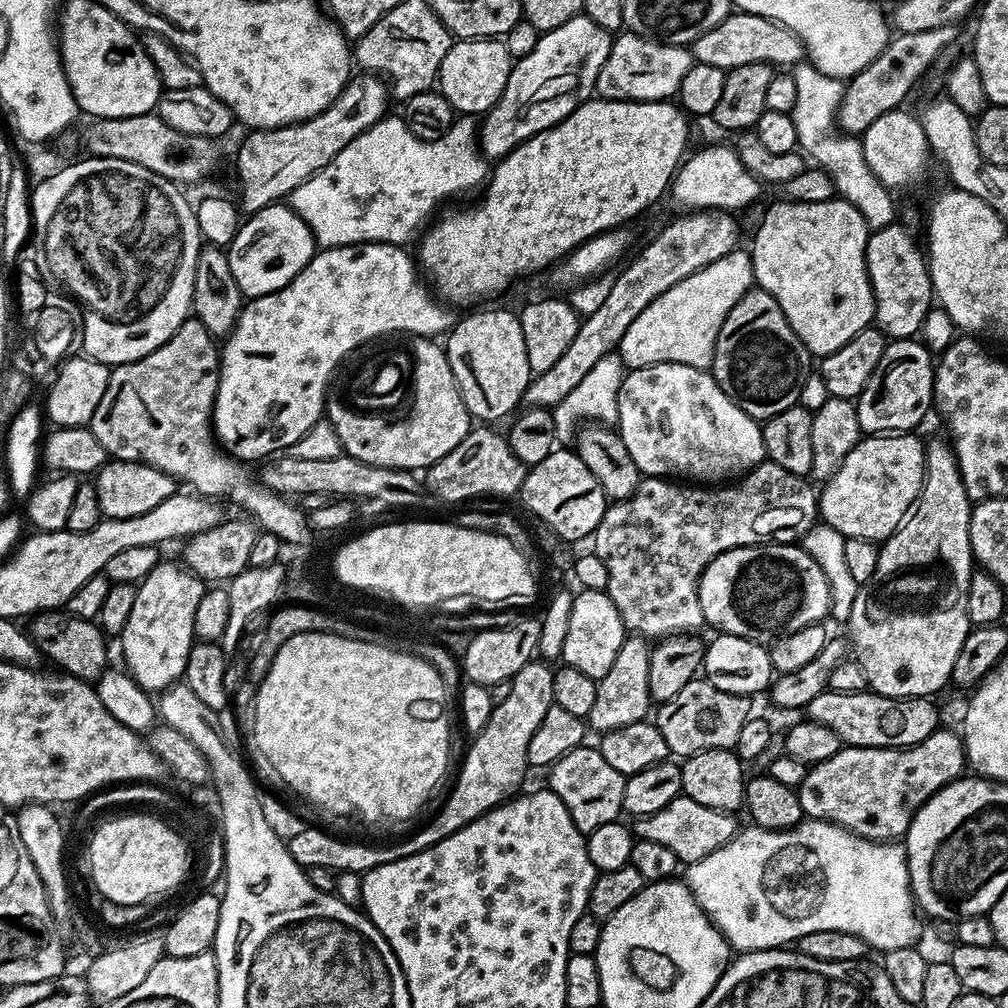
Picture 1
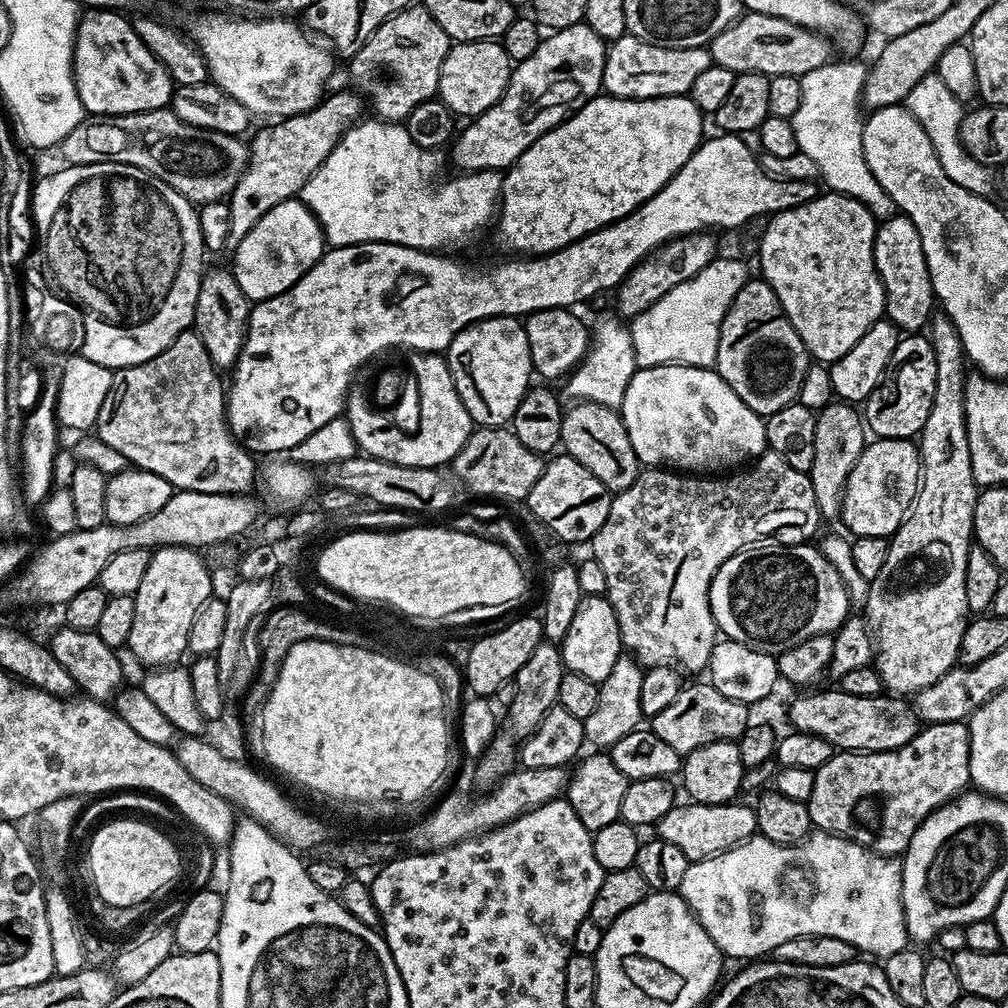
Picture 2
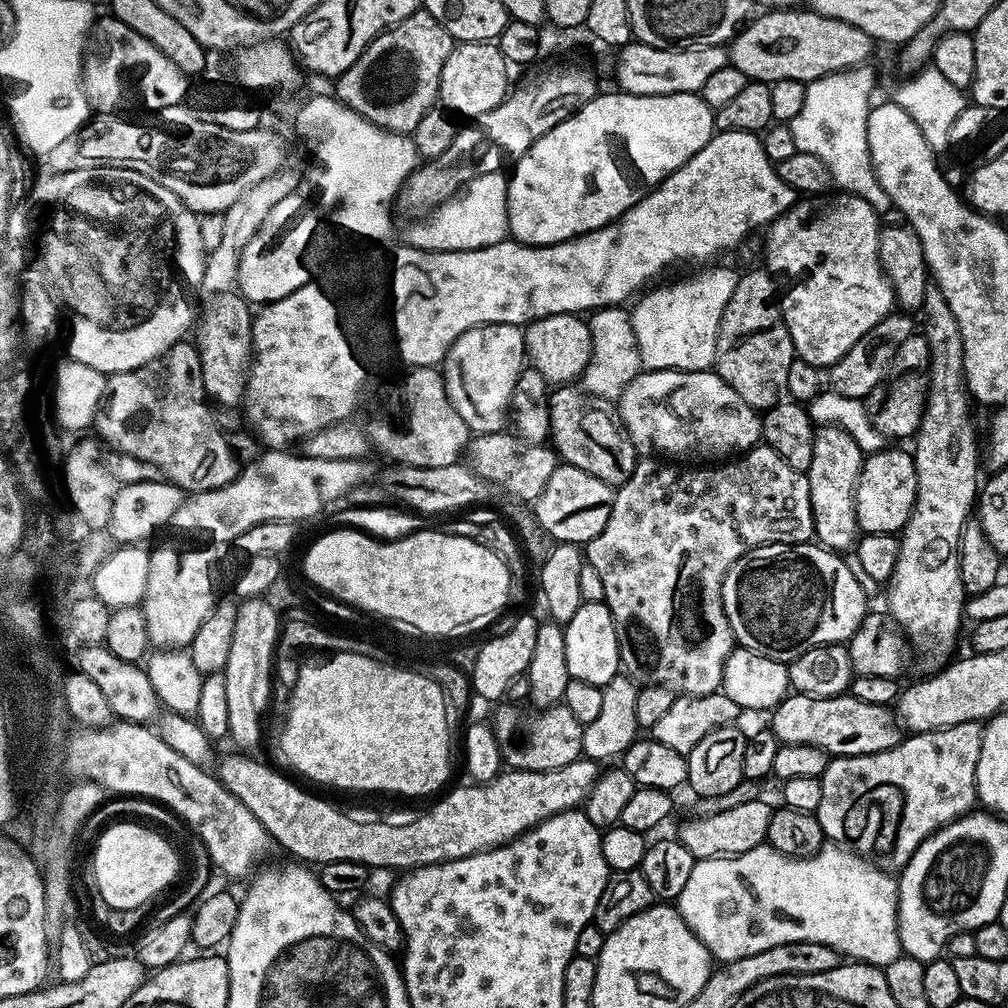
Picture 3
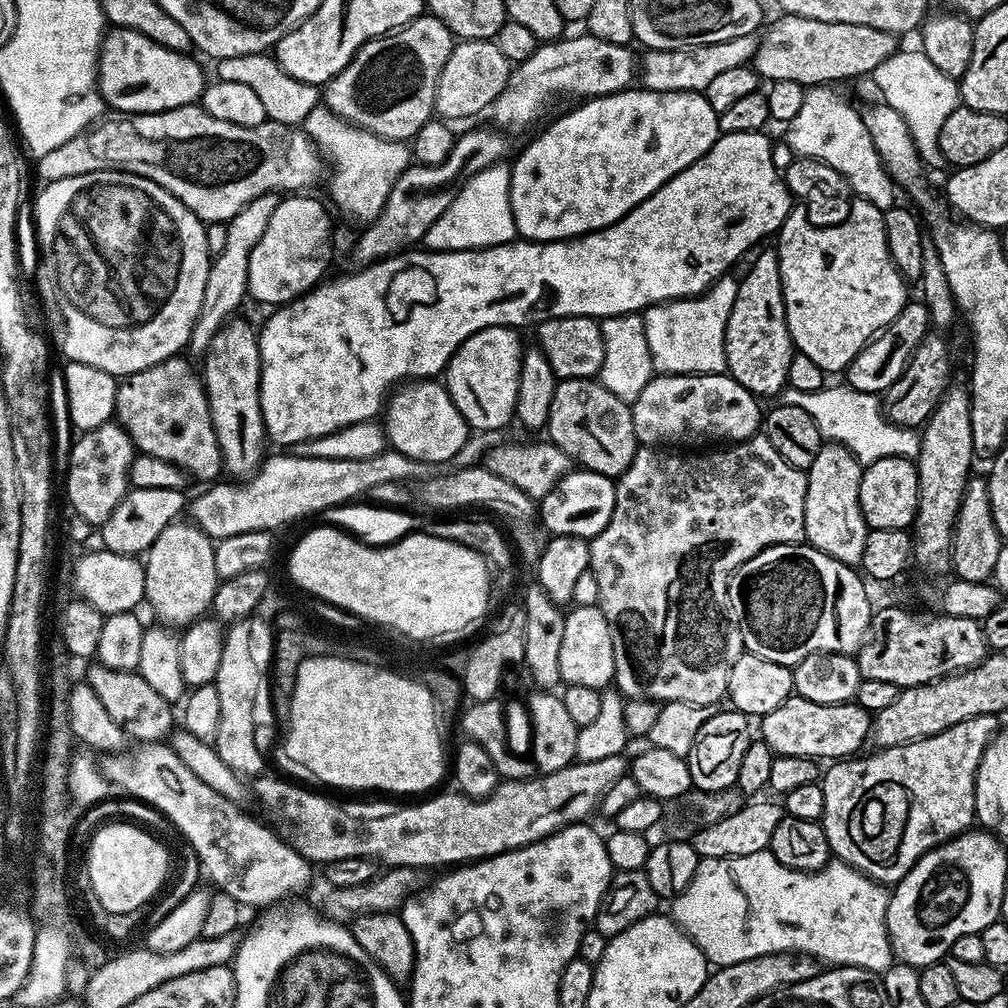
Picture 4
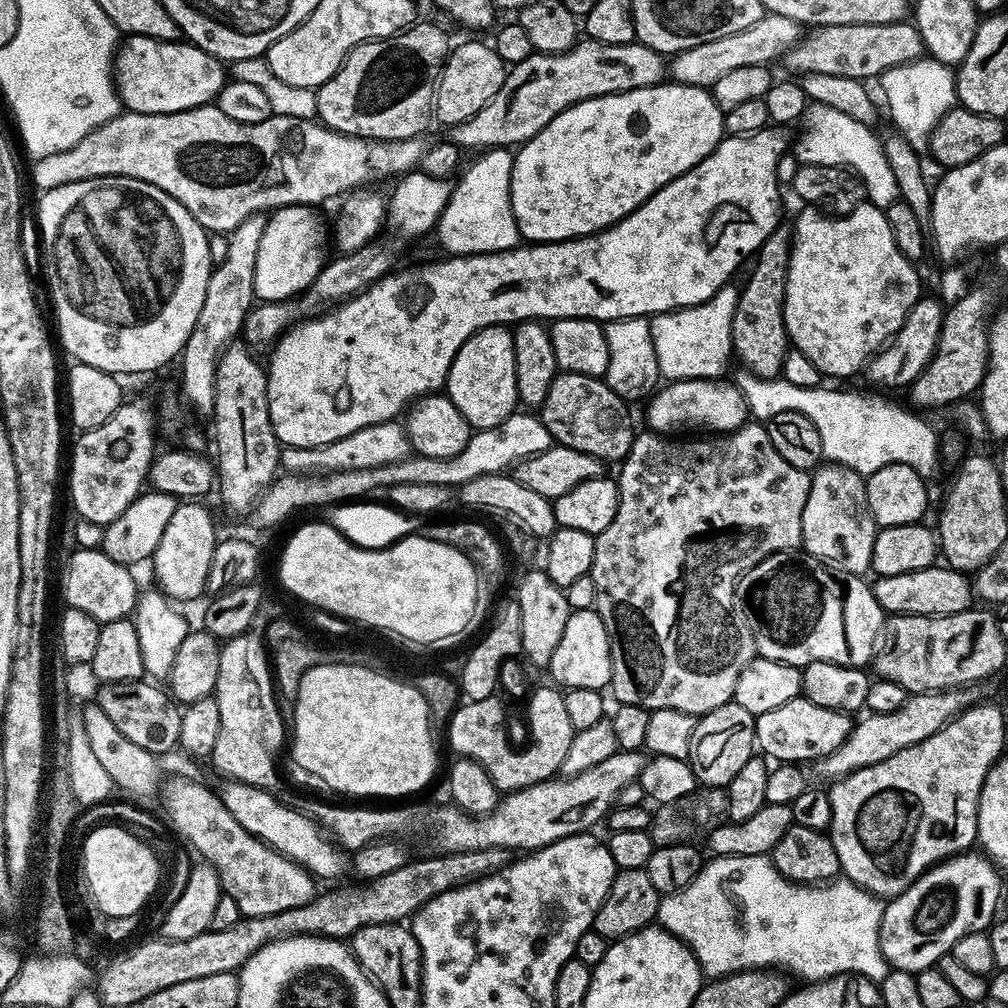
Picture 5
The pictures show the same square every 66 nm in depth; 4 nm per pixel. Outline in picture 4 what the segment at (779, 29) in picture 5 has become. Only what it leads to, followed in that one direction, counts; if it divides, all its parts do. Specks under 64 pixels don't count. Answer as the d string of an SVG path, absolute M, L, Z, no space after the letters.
M755 35L739 36L726 42L703 44L693 48L645 51L638 64L638 76L643 87L650 92L699 92L703 93L710 81L725 70L748 64L756 55L758 40Z

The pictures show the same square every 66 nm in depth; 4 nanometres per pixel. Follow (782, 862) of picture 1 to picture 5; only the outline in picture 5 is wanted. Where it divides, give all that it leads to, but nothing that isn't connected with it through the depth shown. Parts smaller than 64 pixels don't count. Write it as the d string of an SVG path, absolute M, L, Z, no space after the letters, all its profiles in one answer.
M716 856L705 863L690 886L661 899L656 920L659 927L677 936L696 955L701 973L708 978L749 970L783 970L793 977L801 976L804 982L845 974L879 982L890 971L880 949L883 913L881 897L847 878L819 886L795 884L773 866L768 856Z

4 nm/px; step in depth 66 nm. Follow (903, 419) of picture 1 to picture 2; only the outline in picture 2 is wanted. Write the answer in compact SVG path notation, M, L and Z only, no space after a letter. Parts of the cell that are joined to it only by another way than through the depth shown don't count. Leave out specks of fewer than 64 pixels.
M924 334L901 335L898 346L894 346L894 354L890 354L880 385L863 401L862 419L867 431L882 440L919 437L922 426L926 426L935 389L936 356L932 352L931 339Z

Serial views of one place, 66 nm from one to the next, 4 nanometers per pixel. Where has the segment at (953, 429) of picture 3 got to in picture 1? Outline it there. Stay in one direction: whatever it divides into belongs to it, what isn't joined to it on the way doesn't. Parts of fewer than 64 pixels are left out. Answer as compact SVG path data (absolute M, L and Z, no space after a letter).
M928 440L924 454L924 484L920 487L920 496L904 523L897 528L896 533L879 545L878 566L874 566L874 574L864 584L859 585L854 598L854 606L850 610L846 627L847 639L850 641L851 651L857 664L862 666L862 674L866 674L868 688L883 696L926 696L935 697L939 688L949 687L954 662L958 659L958 650L962 650L962 642L966 642L969 630L968 615L966 614L966 590L970 586L970 578L974 571L972 547L970 546L970 514L972 513L972 499L966 494L966 486L962 482L962 474L958 470L956 452L951 443L944 440Z

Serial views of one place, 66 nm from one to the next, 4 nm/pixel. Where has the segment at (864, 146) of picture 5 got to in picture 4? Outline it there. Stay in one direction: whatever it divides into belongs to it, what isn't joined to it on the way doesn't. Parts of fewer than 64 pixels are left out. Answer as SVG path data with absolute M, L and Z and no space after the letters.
M812 86L805 91L797 116L786 125L786 143L796 156L808 156L826 162L826 166L834 166L834 170L850 182L859 199L881 210L897 207L898 189L880 161L878 150L874 150L870 130L866 130L866 122L860 117L861 109L855 108L846 97L839 96L836 90L832 86Z

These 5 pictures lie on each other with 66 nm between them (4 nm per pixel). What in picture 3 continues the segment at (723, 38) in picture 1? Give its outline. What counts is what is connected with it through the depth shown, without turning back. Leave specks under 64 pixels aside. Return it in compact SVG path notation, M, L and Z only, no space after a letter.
M764 10L760 17L749 19L748 23L732 37L726 51L731 67L742 70L749 81L771 85L782 82L782 78L809 81L822 78L826 74L840 72L843 68L857 68L865 63L872 52L874 41L858 26L850 26L838 18L826 18L811 10L792 12L793 10Z

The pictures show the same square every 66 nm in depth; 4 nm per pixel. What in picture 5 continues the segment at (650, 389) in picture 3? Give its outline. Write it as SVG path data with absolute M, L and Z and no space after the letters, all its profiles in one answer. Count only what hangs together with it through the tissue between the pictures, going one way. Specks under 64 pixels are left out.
M727 379L673 380L665 383L647 401L648 424L653 432L661 434L688 434L691 428L704 428L708 434L723 434L738 430L749 423L748 403L742 390Z

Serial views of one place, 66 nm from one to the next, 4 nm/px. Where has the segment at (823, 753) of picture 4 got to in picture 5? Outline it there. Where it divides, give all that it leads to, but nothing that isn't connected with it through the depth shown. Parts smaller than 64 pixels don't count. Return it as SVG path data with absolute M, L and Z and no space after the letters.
M801 694L790 702L782 702L782 706L774 706L774 710L766 710L756 717L756 744L765 757L773 756L773 761L776 762L815 762L838 750L838 746L846 742L853 723L853 717L849 713L823 708Z

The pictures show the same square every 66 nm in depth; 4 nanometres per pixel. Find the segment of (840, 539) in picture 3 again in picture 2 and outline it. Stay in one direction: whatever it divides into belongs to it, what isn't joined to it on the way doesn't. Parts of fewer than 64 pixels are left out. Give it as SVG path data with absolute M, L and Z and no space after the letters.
M833 402L816 412L816 425L814 426L814 462L816 467L811 473L814 486L814 498L818 502L818 510L825 521L836 520L840 515L840 499L844 496L844 487L848 481L850 470L854 470L854 462L862 454L866 443L866 425L861 413L847 402Z

